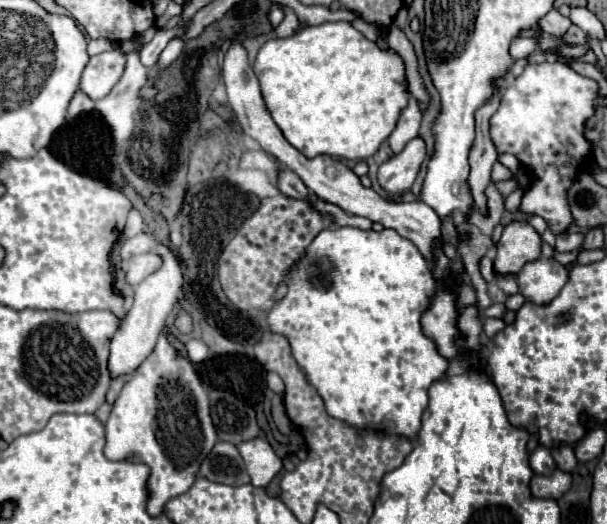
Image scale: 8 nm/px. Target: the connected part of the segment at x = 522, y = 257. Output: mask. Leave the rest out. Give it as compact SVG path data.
M510 222L504 226L498 242L494 270L498 274L518 274L526 262L540 258L542 238L528 222Z

